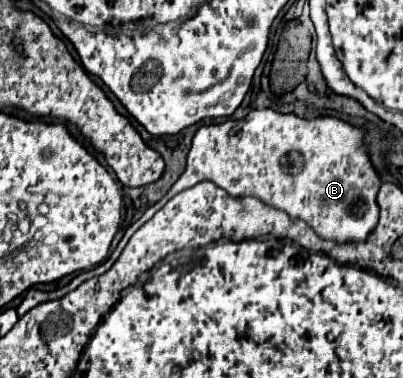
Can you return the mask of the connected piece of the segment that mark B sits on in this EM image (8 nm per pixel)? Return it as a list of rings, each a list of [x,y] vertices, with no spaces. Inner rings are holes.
[[[268,107],[252,109],[240,121],[228,119],[226,123],[220,123],[220,125],[202,125],[192,139],[192,147],[188,153],[188,165],[184,173],[178,177],[178,181],[170,187],[170,191],[160,201],[149,207],[140,219],[126,228],[110,258],[94,270],[79,273],[67,285],[53,291],[30,289],[26,297],[22,299],[22,303],[18,305],[18,315],[22,317],[26,311],[30,311],[32,307],[44,301],[60,299],[84,281],[108,271],[120,256],[130,237],[146,221],[150,220],[168,199],[172,199],[176,193],[188,187],[194,187],[200,181],[212,181],[236,199],[256,197],[264,205],[286,211],[290,219],[304,221],[322,239],[334,241],[338,245],[366,241],[372,229],[376,229],[376,221],[380,217],[376,193],[382,185],[382,177],[370,161],[366,133],[368,131],[364,127],[356,127],[336,117],[322,115],[315,119],[305,119],[292,113],[277,113]],[[289,150],[292,153],[292,159],[298,157],[298,165],[302,167],[302,171],[296,173],[296,167],[292,167],[292,163],[288,163],[286,167],[284,155]]]

